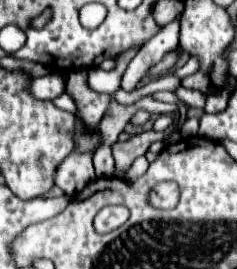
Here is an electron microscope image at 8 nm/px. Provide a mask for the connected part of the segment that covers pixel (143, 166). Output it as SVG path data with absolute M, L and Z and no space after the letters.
M138 157L134 163L132 163L132 167L126 171L126 181L136 181L138 177L142 177L144 173L146 173L146 169L148 169L148 161L146 161L146 157Z

